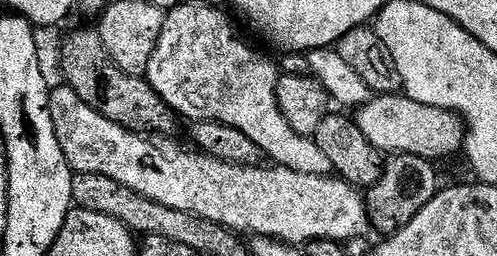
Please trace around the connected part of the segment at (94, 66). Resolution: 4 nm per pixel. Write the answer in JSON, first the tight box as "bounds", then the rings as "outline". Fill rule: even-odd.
{"bounds":[60,29,178,136],"outline":[[[99,29],[76,30],[64,42],[60,50],[60,70],[64,73],[63,81],[94,112],[106,116],[106,120],[114,120],[114,124],[122,124],[122,128],[133,130],[135,134],[152,136],[172,136],[177,132],[178,115],[154,92],[147,77],[122,72],[108,59],[106,48],[100,39]]]}

